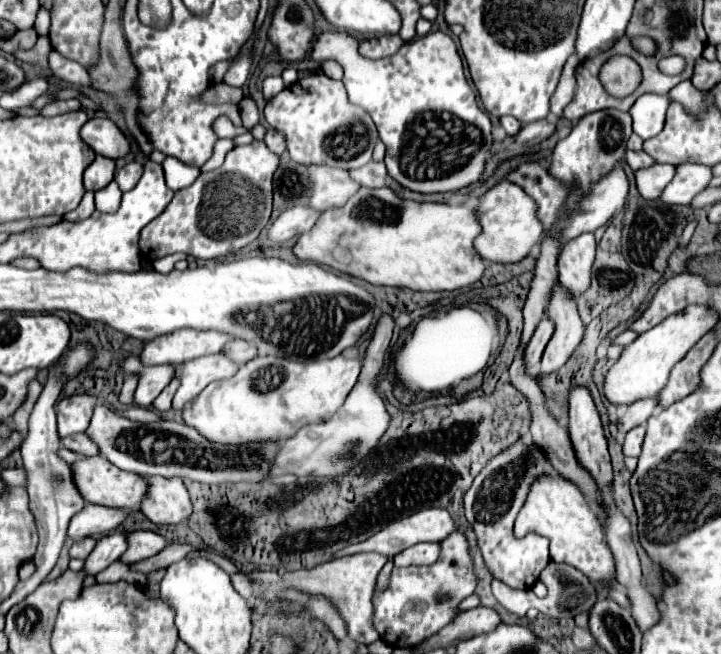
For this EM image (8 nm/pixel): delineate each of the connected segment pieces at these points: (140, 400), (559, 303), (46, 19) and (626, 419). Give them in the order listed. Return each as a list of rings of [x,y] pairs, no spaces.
[[[159,364],[159,366],[145,366],[145,370],[139,374],[139,386],[135,390],[135,402],[143,408],[149,408],[153,400],[161,394],[161,390],[173,380],[175,366],[171,364]]]
[[[559,282],[549,294],[545,318],[549,318],[555,324],[555,332],[543,352],[541,372],[553,372],[569,360],[573,350],[579,346],[585,330],[577,312],[575,298]]]
[[[40,7],[39,13],[37,14],[37,17],[36,17],[36,21],[34,23],[34,28],[37,32],[37,34],[39,34],[39,38],[45,38],[45,40],[47,40],[47,42],[49,42],[49,46],[50,45],[50,40],[49,40],[49,37],[48,37],[48,34],[49,34],[49,27],[50,27],[50,20],[51,20],[51,17],[50,17],[50,13],[43,7]]]
[[[647,398],[647,400],[639,400],[639,402],[631,404],[631,406],[627,408],[625,416],[619,418],[619,424],[617,424],[619,436],[627,434],[627,432],[629,432],[631,428],[635,428],[635,426],[645,424],[647,418],[655,412],[655,408],[657,408],[657,398]]]

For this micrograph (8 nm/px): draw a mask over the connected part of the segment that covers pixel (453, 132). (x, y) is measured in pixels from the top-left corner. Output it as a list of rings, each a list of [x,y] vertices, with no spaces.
[[[323,32],[311,50],[313,58],[335,58],[343,70],[343,84],[347,88],[349,100],[357,106],[363,106],[373,122],[377,124],[379,138],[387,148],[385,164],[389,176],[395,178],[401,186],[413,192],[453,192],[463,186],[477,182],[483,174],[485,154],[489,152],[493,138],[491,138],[491,120],[489,116],[477,106],[475,92],[471,90],[465,74],[463,64],[457,54],[457,46],[449,34],[431,32],[419,40],[403,44],[393,56],[371,60],[359,54],[359,40],[347,32]]]

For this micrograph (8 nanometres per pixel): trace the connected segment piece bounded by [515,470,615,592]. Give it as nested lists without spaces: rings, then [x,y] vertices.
[[[549,470],[547,474],[537,478],[529,488],[527,500],[515,520],[515,534],[523,536],[527,532],[549,538],[551,560],[575,566],[577,570],[585,572],[587,578],[591,578],[591,582],[597,584],[599,592],[609,584],[615,566],[613,566],[611,550],[605,542],[603,526],[595,510],[585,500],[583,492],[571,480],[563,478],[555,470]]]

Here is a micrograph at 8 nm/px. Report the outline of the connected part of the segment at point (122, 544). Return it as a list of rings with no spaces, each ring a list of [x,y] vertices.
[[[107,534],[103,536],[97,546],[93,548],[93,552],[85,558],[85,566],[83,572],[85,574],[99,574],[101,570],[105,570],[109,564],[113,564],[115,560],[119,560],[119,556],[123,554],[123,550],[127,550],[127,540],[125,534]]]

